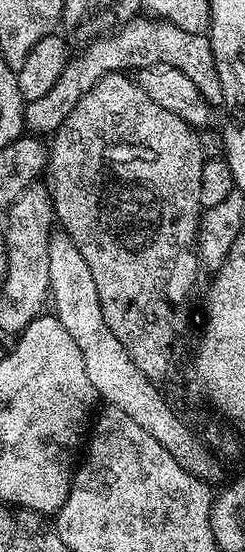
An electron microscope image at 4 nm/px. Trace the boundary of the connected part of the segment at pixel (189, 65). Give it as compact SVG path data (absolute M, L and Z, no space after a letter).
M136 16L124 26L112 30L109 36L88 42L78 53L76 58L75 55L68 57L59 79L53 88L49 88L49 92L45 92L45 96L41 96L41 100L33 100L24 105L23 124L32 135L54 134L65 116L73 112L77 100L81 100L81 96L85 96L85 92L89 92L89 88L98 84L106 74L116 72L138 72L144 68L169 64L185 72L185 76L197 84L197 92L201 92L207 102L219 104L223 101L221 80L217 76L211 40L206 33L185 32L185 28L177 28L177 24L169 24L150 16Z

